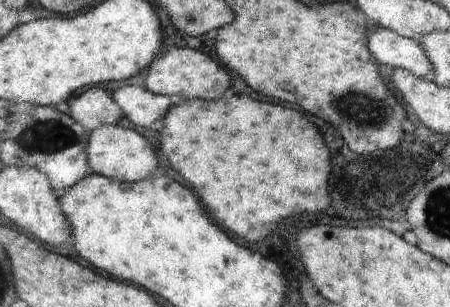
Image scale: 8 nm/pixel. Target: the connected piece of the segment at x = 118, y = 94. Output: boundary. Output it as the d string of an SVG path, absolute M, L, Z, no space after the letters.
M119 86L110 92L114 102L124 110L124 117L136 126L148 126L160 120L170 108L166 96L154 96L140 86Z

